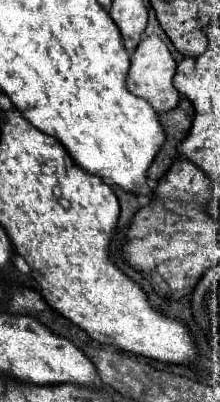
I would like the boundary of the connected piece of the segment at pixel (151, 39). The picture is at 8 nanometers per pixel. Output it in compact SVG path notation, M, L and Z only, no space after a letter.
M148 36L138 44L138 48L132 54L132 64L128 70L128 90L134 96L144 98L156 112L172 110L178 104L178 92L172 86L174 72L176 72L176 62L166 44L158 36Z

